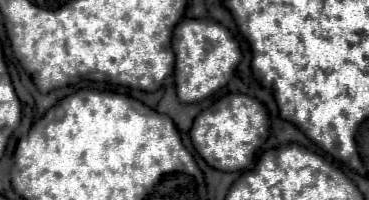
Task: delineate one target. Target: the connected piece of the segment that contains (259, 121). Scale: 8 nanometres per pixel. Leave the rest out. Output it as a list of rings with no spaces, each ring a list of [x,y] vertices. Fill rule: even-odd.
[[[227,94],[215,106],[201,112],[191,128],[191,142],[199,156],[213,168],[223,172],[245,170],[259,146],[269,136],[267,108],[247,94]]]

